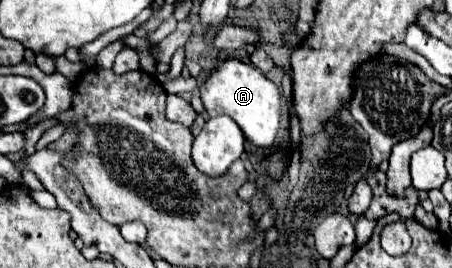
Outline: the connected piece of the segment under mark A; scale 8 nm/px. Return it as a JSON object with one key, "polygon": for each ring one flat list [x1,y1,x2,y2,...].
{"polygon":[[227,59,217,71,209,75,209,79,201,85,201,101,209,113,215,115,229,115,251,139,257,147,271,147,275,145,279,125,281,125,281,95,279,87,267,79,259,69,239,59]]}

